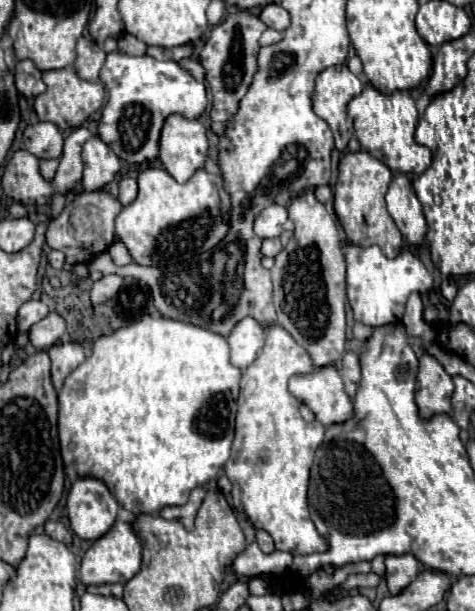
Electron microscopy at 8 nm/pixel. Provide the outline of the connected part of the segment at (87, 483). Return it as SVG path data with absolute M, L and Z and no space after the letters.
M78 478L68 492L69 527L82 540L96 540L106 534L116 520L116 510L118 502L98 478Z

